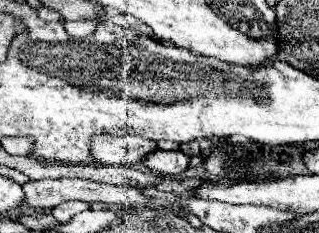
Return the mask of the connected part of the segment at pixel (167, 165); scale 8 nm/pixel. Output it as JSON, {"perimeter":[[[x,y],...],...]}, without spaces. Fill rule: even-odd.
{"perimeter":[[[157,150],[157,152],[153,152],[153,156],[145,156],[145,166],[155,174],[181,176],[189,166],[189,156],[183,154],[181,150],[177,150],[177,152]]]}

